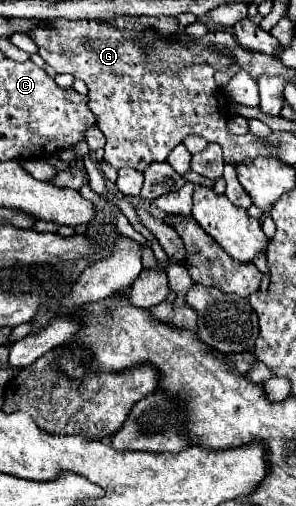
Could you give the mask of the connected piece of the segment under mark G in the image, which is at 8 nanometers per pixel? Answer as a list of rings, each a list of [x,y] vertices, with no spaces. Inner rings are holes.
[[[118,16],[112,20],[50,20],[52,30],[36,28],[32,40],[38,44],[38,54],[58,74],[72,74],[88,86],[88,108],[96,116],[96,126],[106,136],[104,162],[120,170],[120,166],[132,166],[146,170],[152,162],[164,162],[168,154],[186,136],[198,134],[208,142],[216,142],[224,150],[224,160],[238,166],[244,160],[258,156],[278,158],[276,148],[254,136],[234,136],[226,122],[226,94],[214,82],[214,70],[208,64],[192,66],[180,72],[148,72],[144,50],[134,44],[134,34],[152,26],[160,36],[174,36],[186,32],[200,38],[208,32],[204,22],[194,22],[180,28],[176,18],[150,18],[150,16]]]

